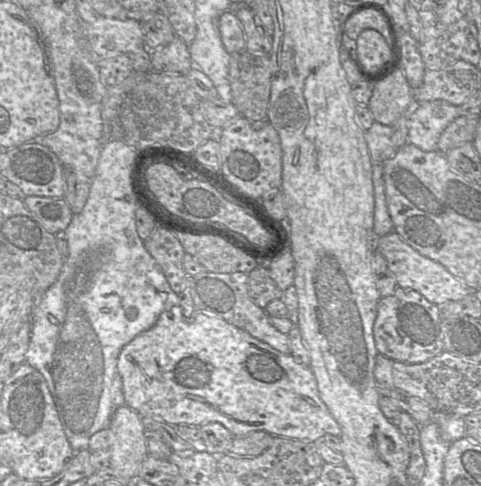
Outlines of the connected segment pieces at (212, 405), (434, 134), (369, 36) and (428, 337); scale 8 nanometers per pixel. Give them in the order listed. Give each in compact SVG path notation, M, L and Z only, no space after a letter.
M179 305L164 311L154 326L136 336L122 348L118 356L117 369L122 380L125 405L137 412L141 417L157 418L173 426L188 425L199 428L204 424L216 422L222 424L234 437L246 436L255 431L264 431L274 437L283 437L307 443L321 441L325 435L339 437L341 433L339 425L320 398L317 382L310 367L297 363L291 355L285 355L275 350L225 320L200 310L196 310L193 317L185 317L183 309Z
M420 102L408 116L408 143L423 151L437 151L442 132L459 115L459 107L451 103Z
M365 29L360 33L355 51L363 66L372 73L381 72L390 61L389 44L374 29Z
M398 287L393 295L380 298L373 325L375 346L379 355L406 364L424 363L444 351L441 341L438 306L420 293Z

